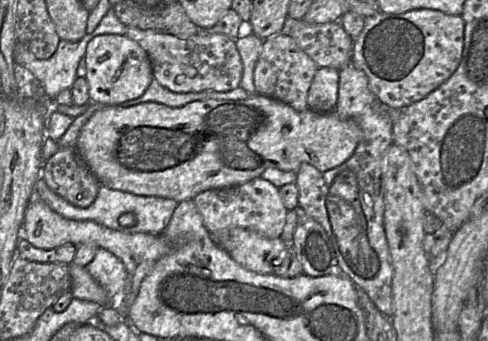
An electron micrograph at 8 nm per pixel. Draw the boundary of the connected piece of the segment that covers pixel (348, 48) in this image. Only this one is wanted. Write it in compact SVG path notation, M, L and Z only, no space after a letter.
M288 17L283 32L292 37L318 67L340 71L352 63L354 39L339 21L310 24Z

